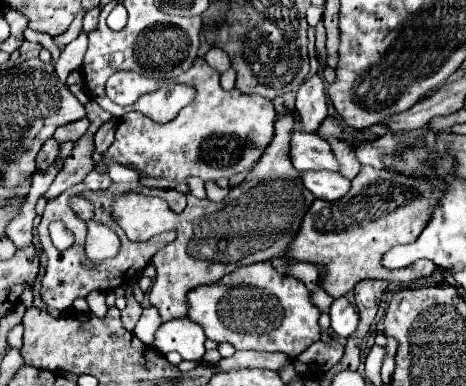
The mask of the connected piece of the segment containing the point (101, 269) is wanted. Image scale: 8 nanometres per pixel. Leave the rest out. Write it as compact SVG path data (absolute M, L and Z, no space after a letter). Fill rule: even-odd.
M79 183L79 185L75 185L75 187L67 189L67 191L63 191L59 197L47 201L47 207L45 207L45 213L43 213L43 219L41 219L39 227L37 227L37 231L39 231L39 237L41 237L43 251L47 253L47 271L45 271L45 277L43 277L43 283L41 283L41 297L43 297L43 301L47 303L49 309L65 311L65 309L69 309L69 307L73 305L73 301L75 301L77 297L87 297L91 291L109 291L109 289L115 289L117 285L123 285L123 283L129 279L129 275L131 275L131 279L135 279L135 277L137 277L137 275L149 265L151 257L153 257L161 247L165 247L167 243L175 241L175 235L177 235L175 231L159 233L157 237L151 237L151 239L145 241L145 243L133 243L133 241L127 239L127 235L123 233L123 229L117 227L117 223L113 221L113 217L111 217L111 213L109 213L109 205L111 205L113 197L119 197L119 195L123 195L123 193L129 193L129 191L137 191L137 193L145 193L145 195L165 197L167 203L169 203L169 207L173 209L175 213L181 213L181 211L185 209L185 195L183 195L183 193L173 191L173 189L147 189L147 187L141 185L141 183L137 183L137 185L129 185L129 183L113 183L109 189L105 189L105 191L97 191L97 193L89 191L83 183ZM71 195L89 197L89 201L93 201L93 205L95 205L95 221L99 221L99 223L111 227L111 229L121 237L121 251L117 253L115 259L101 261L101 263L93 263L93 261L87 259L87 255L85 255L85 235L87 235L87 225L85 225L85 221L77 219L77 215L69 209L67 201L69 201ZM55 219L61 219L61 221L67 225L67 229L71 229L71 231L75 233L75 243L73 243L67 251L59 251L59 249L55 249L55 245L53 245L51 239L49 239L49 231L47 231L47 227L49 227L49 223L55 221Z

